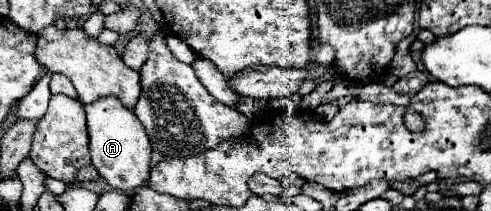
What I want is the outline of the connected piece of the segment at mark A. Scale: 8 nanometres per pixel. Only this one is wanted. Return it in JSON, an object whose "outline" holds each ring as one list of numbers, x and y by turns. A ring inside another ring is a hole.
{"outline":[[104,97,96,103,84,107,88,115,88,135,90,135,90,155,92,163,102,175,102,179,122,193,134,193,142,187,150,177,150,159,152,159,152,143,148,133,144,131,138,117,122,107,118,99]]}

